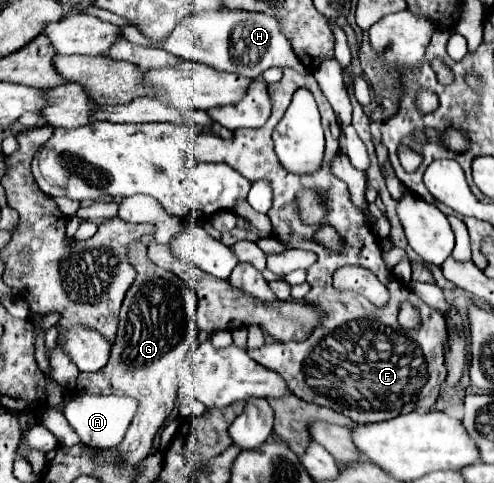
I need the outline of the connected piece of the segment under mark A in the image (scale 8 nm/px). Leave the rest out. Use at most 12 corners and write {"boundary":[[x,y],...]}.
{"boundary":[[77,394],[63,414],[81,442],[121,444],[137,402],[129,396]]}

